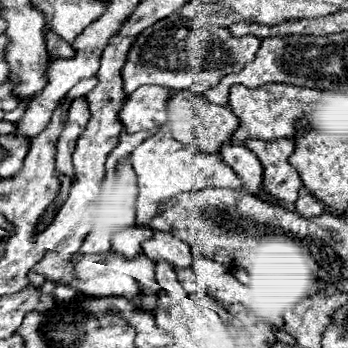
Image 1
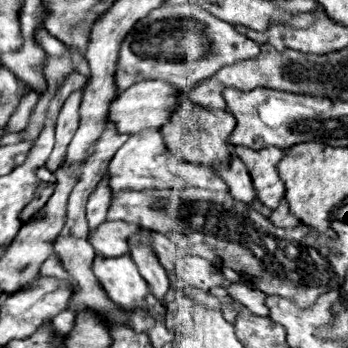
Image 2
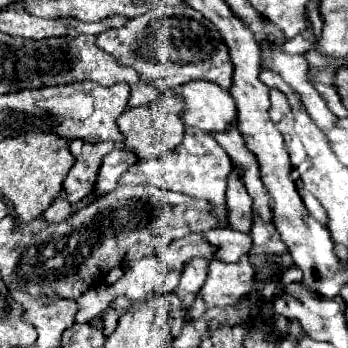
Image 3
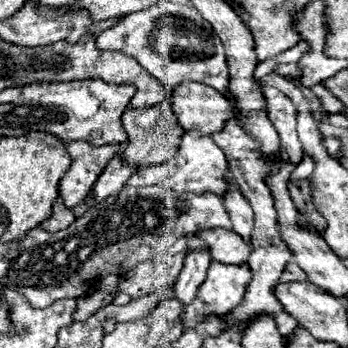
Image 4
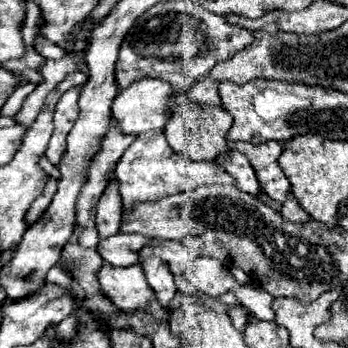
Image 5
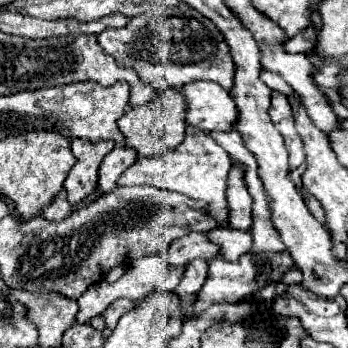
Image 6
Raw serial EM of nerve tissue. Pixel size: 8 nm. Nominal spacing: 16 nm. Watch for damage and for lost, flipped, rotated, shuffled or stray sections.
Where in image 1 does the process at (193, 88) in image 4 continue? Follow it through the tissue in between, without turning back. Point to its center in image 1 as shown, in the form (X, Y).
(146, 109)

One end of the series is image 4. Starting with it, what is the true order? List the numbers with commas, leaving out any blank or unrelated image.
4, 2, 5, 3, 6, 1

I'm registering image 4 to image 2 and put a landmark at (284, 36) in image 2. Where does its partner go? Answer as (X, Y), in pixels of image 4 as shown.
(68, 27)

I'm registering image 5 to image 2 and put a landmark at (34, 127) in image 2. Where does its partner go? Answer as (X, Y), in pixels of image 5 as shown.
(30, 111)

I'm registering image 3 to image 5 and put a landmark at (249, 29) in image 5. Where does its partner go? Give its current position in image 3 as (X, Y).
(97, 34)

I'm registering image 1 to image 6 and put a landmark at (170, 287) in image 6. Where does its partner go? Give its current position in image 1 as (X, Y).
(191, 290)

